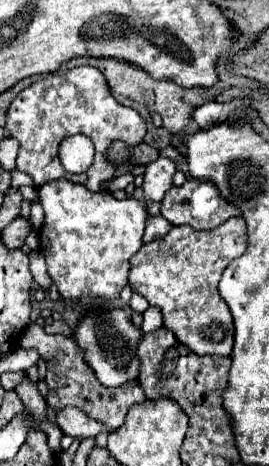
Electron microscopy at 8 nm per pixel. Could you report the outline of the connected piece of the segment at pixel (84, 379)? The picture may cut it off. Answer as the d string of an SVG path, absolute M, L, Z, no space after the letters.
M32 322L26 326L22 338L20 338L22 348L36 348L40 356L46 360L48 374L46 374L46 384L48 384L48 404L54 410L60 410L64 406L78 406L82 408L88 416L96 418L108 428L120 428L124 424L126 412L134 404L142 404L146 400L144 390L138 384L132 386L122 386L122 388L106 388L98 382L96 374L92 368L84 362L84 352L76 342L68 336L50 336L42 330L40 324Z

